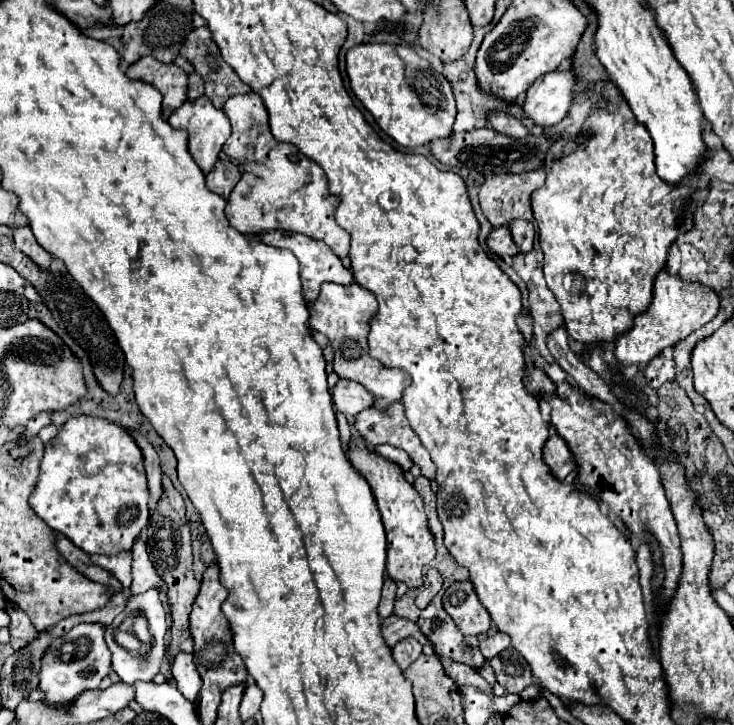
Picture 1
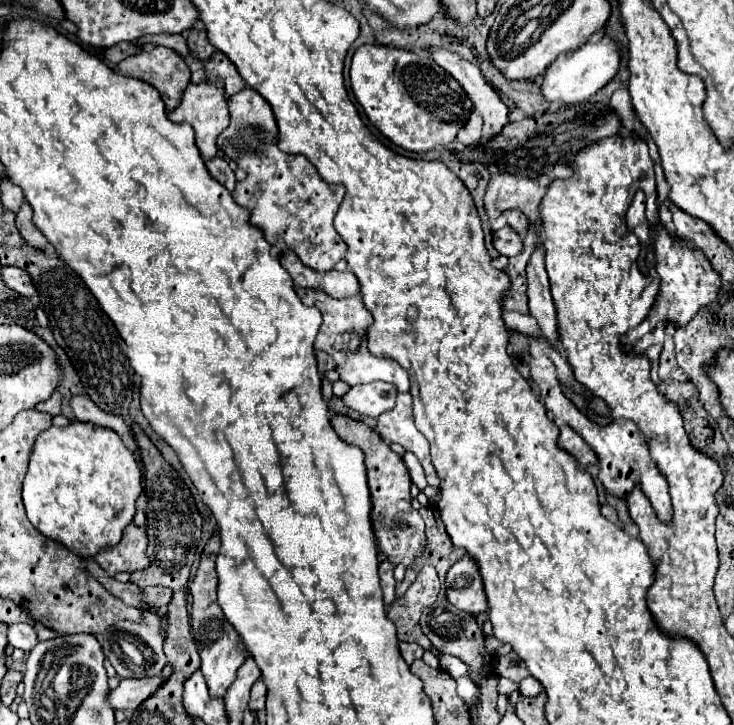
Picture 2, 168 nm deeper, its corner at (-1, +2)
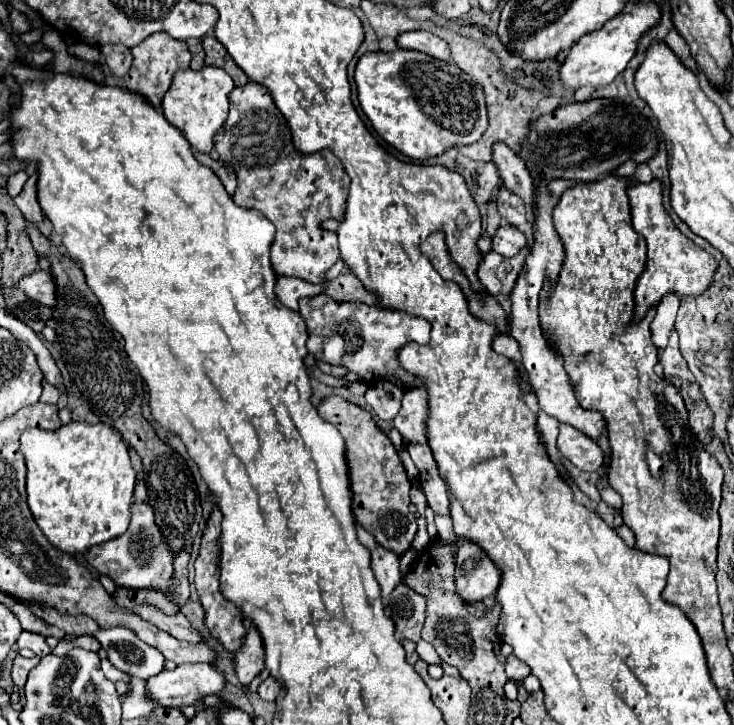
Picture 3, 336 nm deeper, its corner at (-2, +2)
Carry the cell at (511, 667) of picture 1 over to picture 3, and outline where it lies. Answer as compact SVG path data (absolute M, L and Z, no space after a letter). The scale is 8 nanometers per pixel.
M510 654L510 656L506 658L506 676L508 676L510 680L522 682L528 674L530 674L530 670L526 668L526 664L522 664L514 654Z

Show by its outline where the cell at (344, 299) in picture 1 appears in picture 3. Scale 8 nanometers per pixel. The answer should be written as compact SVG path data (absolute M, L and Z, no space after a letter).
M324 294L302 298L300 314L306 318L310 328L306 348L316 360L340 364L370 384L394 378L394 382L404 390L414 386L414 378L398 364L398 350L408 342L426 344L430 340L430 324L424 318L382 310L362 302L336 302Z

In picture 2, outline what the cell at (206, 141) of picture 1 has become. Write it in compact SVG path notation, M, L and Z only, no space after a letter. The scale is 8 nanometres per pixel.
M205 80L199 84L189 82L179 106L167 114L171 122L189 122L197 136L197 148L203 156L203 160L211 160L217 154L217 136L229 126L229 110L225 100L225 86L223 80Z

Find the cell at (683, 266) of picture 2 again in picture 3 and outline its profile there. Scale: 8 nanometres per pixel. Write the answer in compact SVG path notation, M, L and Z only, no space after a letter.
M652 180L648 184L632 184L632 188L628 188L628 198L632 210L632 226L638 234L646 238L648 244L646 268L636 282L636 292L634 292L636 312L632 322L640 322L646 316L646 312L658 306L660 300L670 292L678 294L680 298L700 296L702 292L706 292L714 284L714 272L718 268L718 262L714 260L714 256L698 248L690 238L686 238L676 228L676 224L662 206L660 180Z

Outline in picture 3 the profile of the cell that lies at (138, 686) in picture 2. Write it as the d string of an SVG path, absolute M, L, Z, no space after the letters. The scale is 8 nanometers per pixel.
M180 664L174 670L162 670L158 676L150 676L146 680L146 698L156 706L188 706L198 704L202 696L220 694L224 686L224 676L214 670L210 664Z

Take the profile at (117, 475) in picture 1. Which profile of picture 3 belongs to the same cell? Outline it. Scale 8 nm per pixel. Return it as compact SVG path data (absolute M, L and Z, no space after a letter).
M70 422L58 430L30 428L20 438L20 452L28 466L28 506L54 548L68 554L82 554L126 532L136 470L126 444L110 426Z

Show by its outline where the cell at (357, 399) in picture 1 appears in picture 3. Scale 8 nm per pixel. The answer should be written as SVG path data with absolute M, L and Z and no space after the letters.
M380 380L378 384L366 390L366 406L380 418L380 420L394 420L400 410L400 400L404 390L398 388L394 382Z

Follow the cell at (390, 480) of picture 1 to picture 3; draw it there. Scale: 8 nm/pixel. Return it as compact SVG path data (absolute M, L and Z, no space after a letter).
M330 396L318 406L318 414L334 424L346 440L346 458L350 464L350 482L354 492L354 516L356 522L368 530L378 544L394 554L402 556L410 550L412 540L416 536L418 524L416 516L408 510L410 506L410 480L406 476L406 468L396 454L390 438L376 426L370 412L364 408L346 402L340 396Z

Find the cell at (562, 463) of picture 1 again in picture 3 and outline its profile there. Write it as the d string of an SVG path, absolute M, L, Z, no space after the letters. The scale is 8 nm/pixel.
M560 424L558 450L562 452L564 458L568 458L580 470L592 472L592 470L602 468L604 454L600 450L600 446L594 440L590 440L586 434L578 432L576 428L572 428L568 424Z

